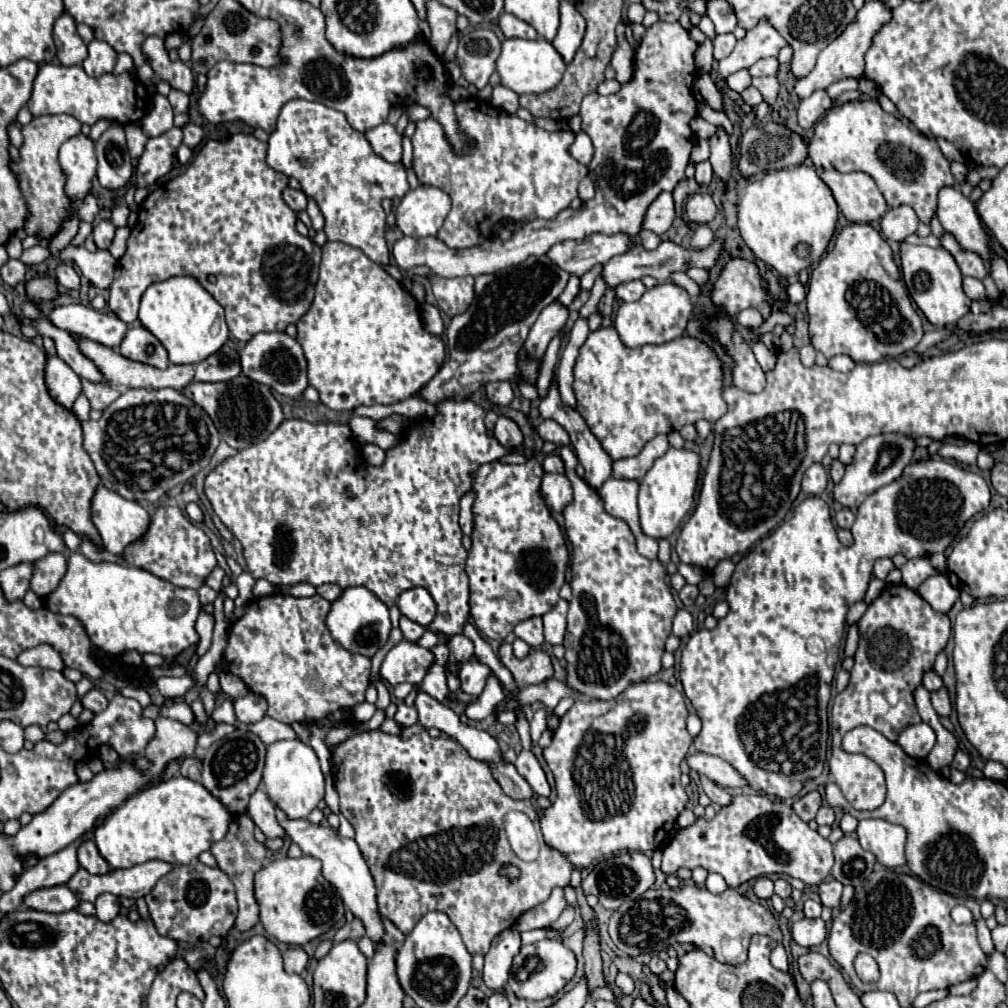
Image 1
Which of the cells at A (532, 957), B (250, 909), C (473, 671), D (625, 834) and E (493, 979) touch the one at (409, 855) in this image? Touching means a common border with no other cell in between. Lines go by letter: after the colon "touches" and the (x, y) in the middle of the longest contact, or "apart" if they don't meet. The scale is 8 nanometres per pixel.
A: apart
B: apart
C: apart
D: touches (556, 850)
E: touches (496, 937)

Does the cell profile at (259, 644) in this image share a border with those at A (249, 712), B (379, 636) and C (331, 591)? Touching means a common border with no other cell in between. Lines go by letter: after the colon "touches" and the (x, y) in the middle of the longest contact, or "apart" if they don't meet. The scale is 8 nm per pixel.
A: touches (264, 698)
B: touches (336, 641)
C: touches (322, 597)

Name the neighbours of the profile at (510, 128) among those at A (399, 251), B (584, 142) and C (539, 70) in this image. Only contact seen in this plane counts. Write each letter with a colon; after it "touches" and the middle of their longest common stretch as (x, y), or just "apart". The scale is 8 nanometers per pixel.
A: touches (461, 248)
B: touches (572, 156)
C: apart

